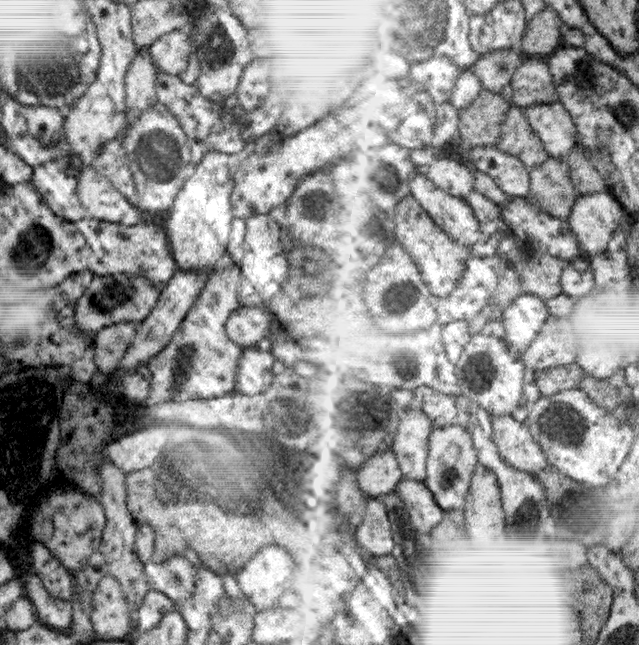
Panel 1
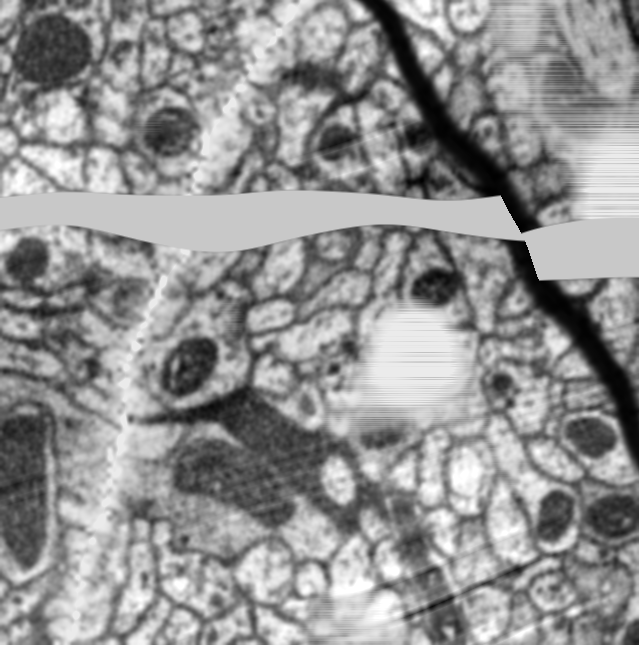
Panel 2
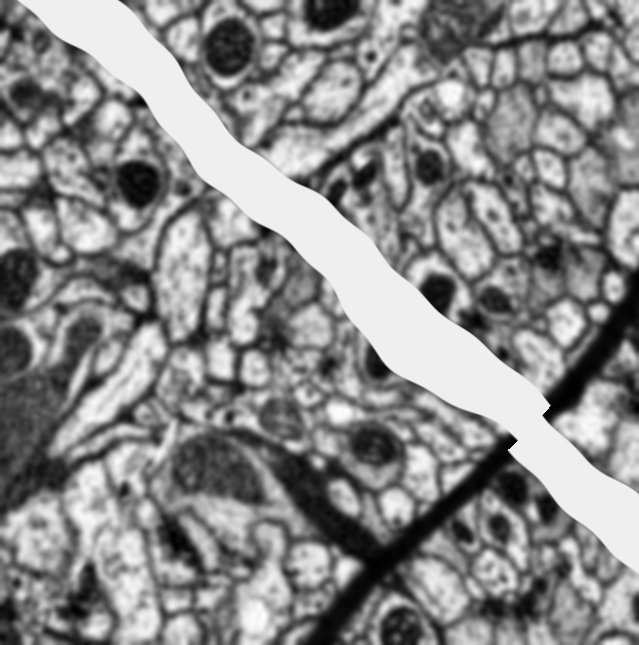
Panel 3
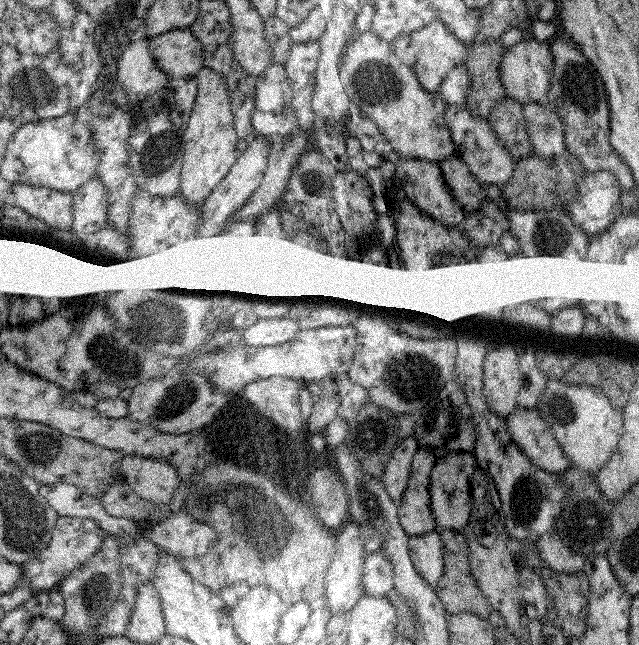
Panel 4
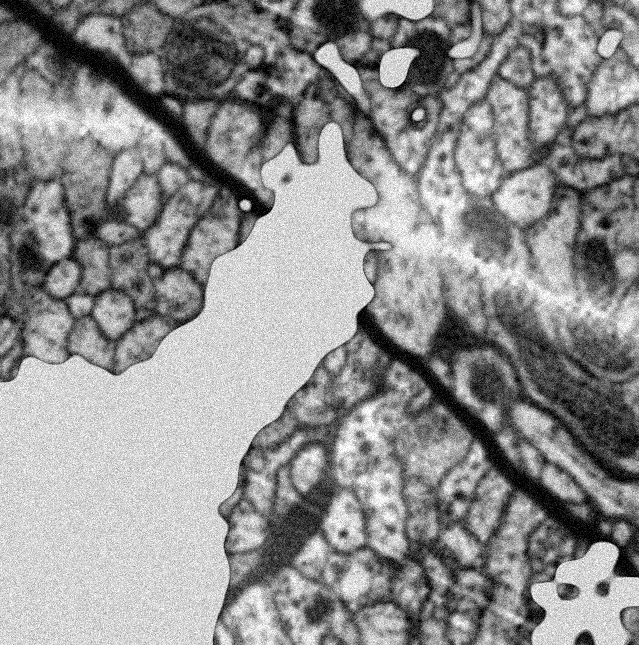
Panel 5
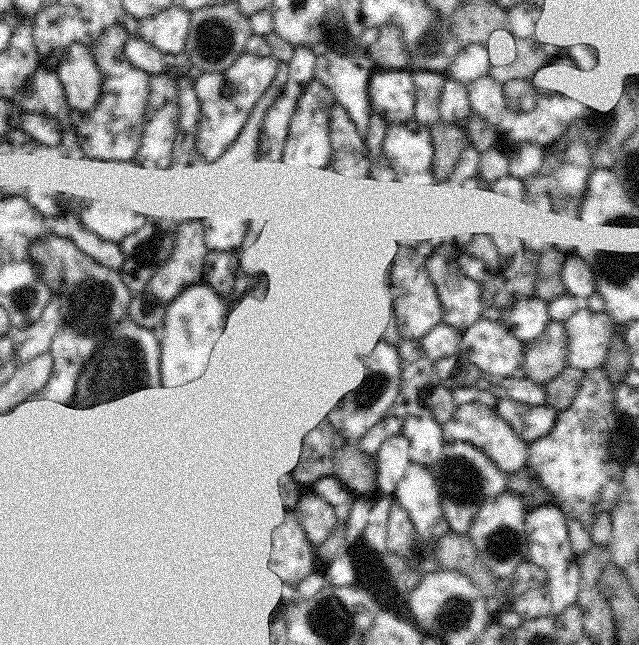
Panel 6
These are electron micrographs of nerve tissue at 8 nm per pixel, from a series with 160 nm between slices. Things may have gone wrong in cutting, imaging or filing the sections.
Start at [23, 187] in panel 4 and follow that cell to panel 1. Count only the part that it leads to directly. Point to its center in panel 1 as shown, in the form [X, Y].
[57, 180]

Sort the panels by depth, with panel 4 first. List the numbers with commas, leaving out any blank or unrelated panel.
4, 2, 1, 3, 5, 6

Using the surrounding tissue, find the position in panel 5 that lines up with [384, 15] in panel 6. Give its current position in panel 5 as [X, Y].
[245, 31]

